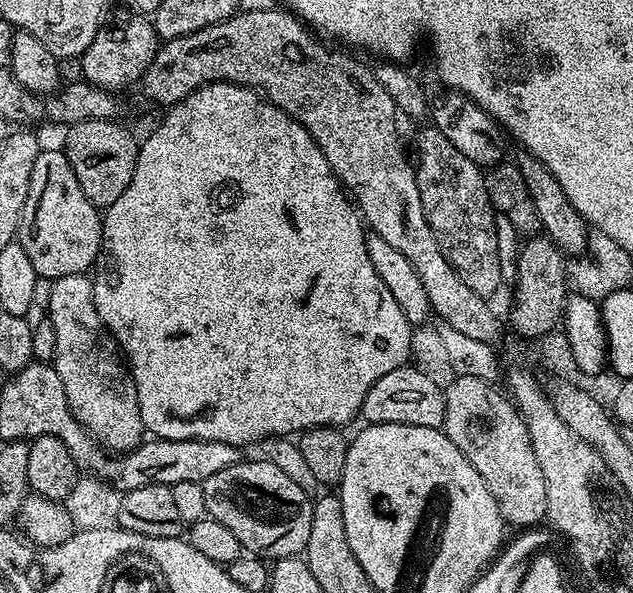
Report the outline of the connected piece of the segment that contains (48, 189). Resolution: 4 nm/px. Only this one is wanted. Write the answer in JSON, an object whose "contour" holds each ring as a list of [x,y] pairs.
{"contour":[[[39,151],[16,237],[37,276],[53,282],[68,274],[89,273],[102,250],[102,218],[103,213],[80,190],[76,170],[72,170],[65,151]]]}

